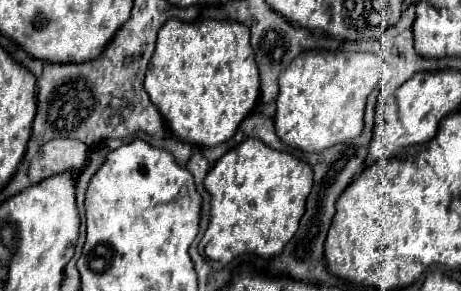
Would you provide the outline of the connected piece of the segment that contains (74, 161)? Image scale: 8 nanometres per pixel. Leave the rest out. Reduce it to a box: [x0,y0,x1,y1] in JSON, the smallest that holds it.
[29,138,89,184]

